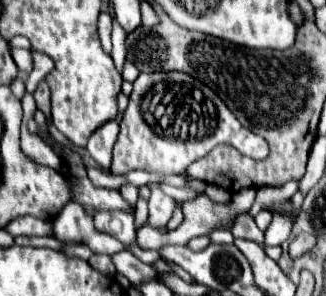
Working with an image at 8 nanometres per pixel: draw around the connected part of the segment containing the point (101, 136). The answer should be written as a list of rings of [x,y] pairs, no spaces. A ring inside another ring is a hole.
[[[109,120],[107,124],[103,124],[103,128],[97,128],[97,130],[89,136],[87,150],[89,150],[89,154],[91,154],[103,168],[109,168],[109,164],[111,164],[109,146],[115,144],[117,132],[119,132],[119,122],[117,122],[117,120]]]

